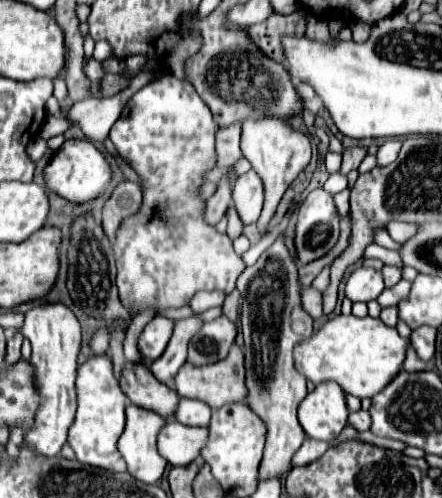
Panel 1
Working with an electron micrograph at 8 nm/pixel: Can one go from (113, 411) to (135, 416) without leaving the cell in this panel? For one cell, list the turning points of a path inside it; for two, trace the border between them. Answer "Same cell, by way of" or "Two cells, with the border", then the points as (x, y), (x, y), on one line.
Two cells, with the border (127, 472), (126, 462), (120, 451), (118, 451), (117, 444), (125, 429), (125, 408), (128, 403)

